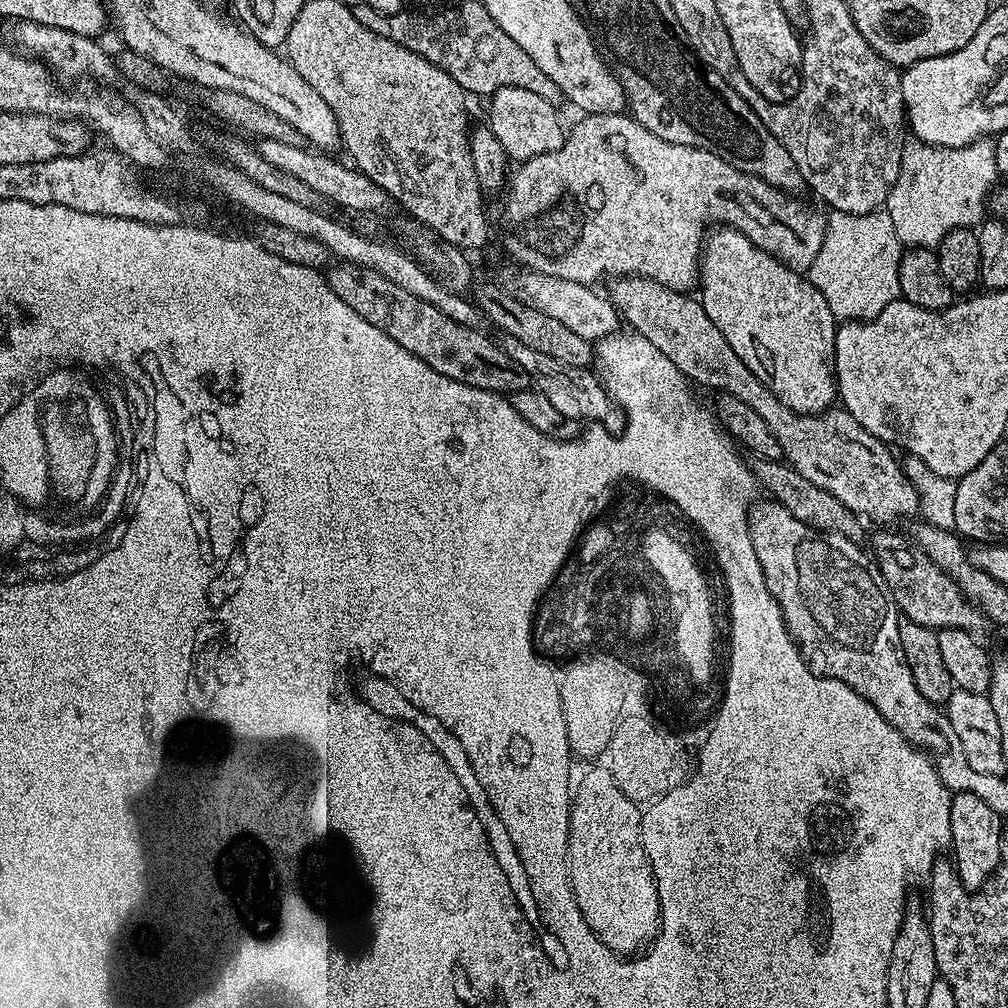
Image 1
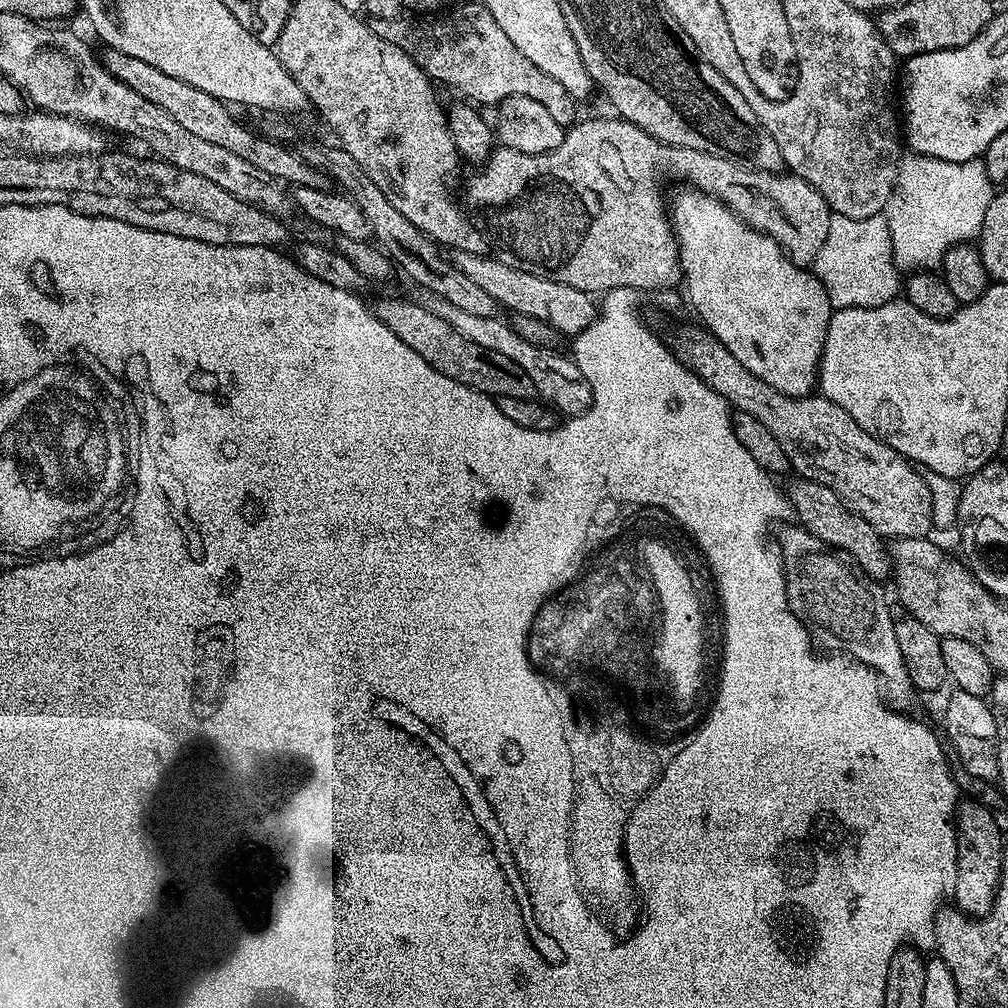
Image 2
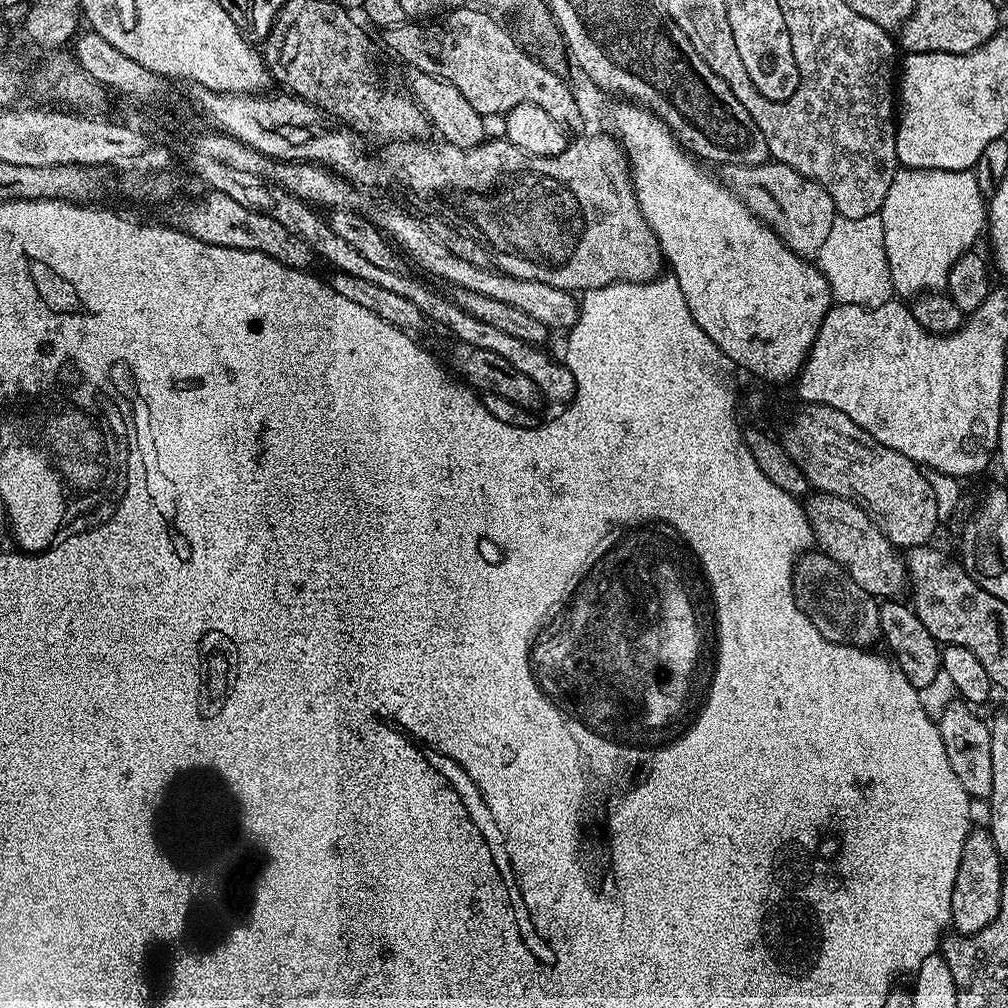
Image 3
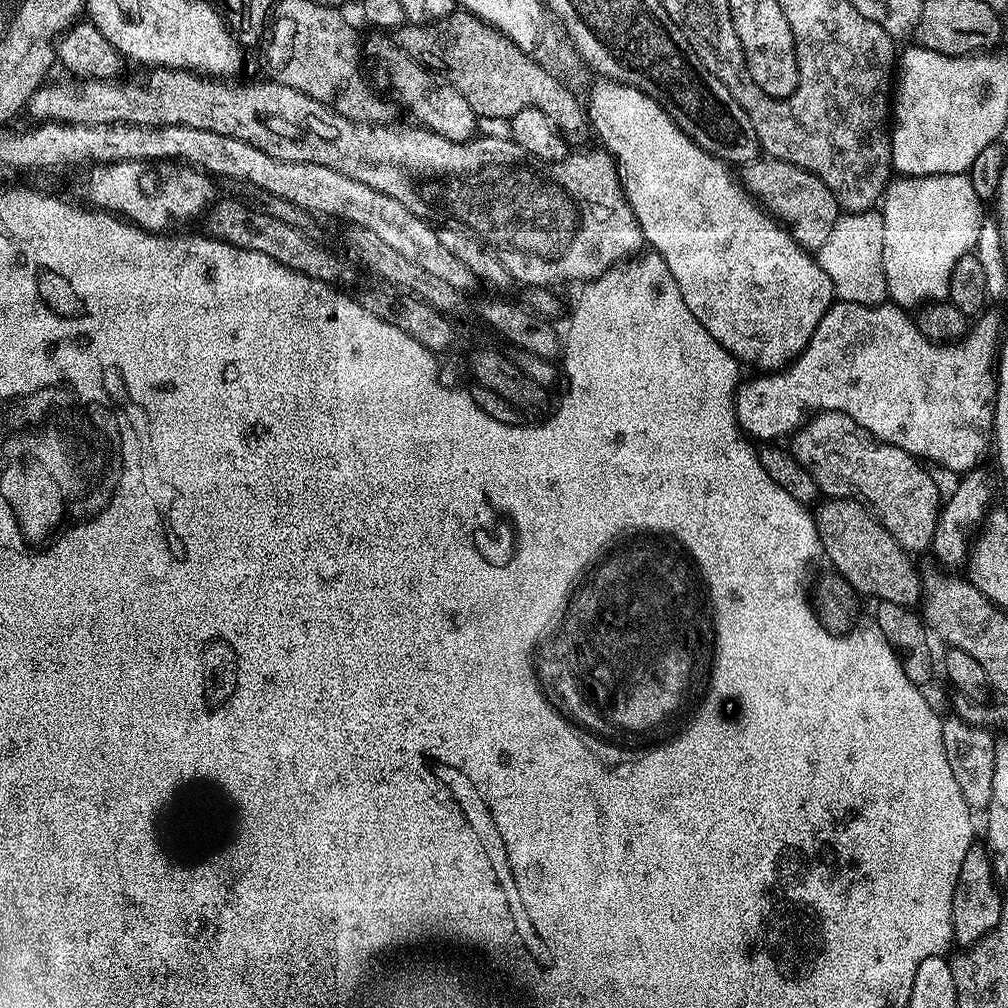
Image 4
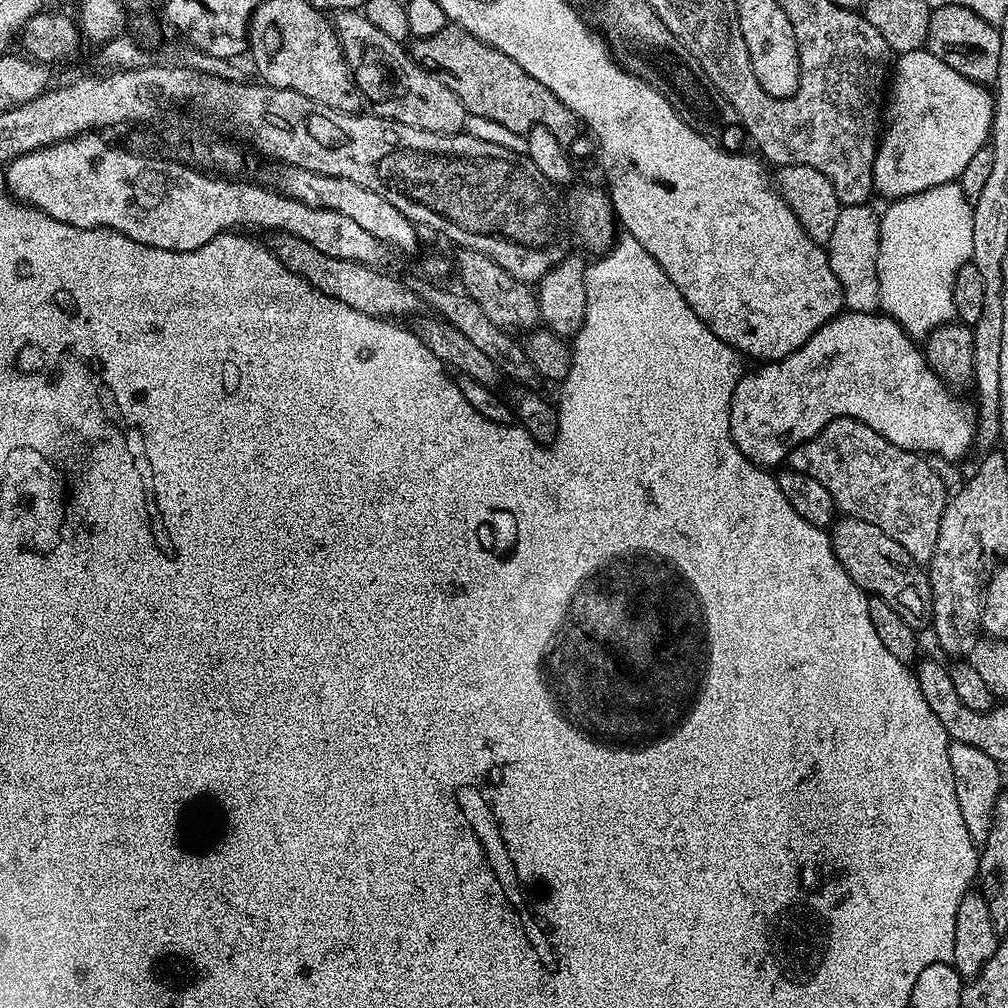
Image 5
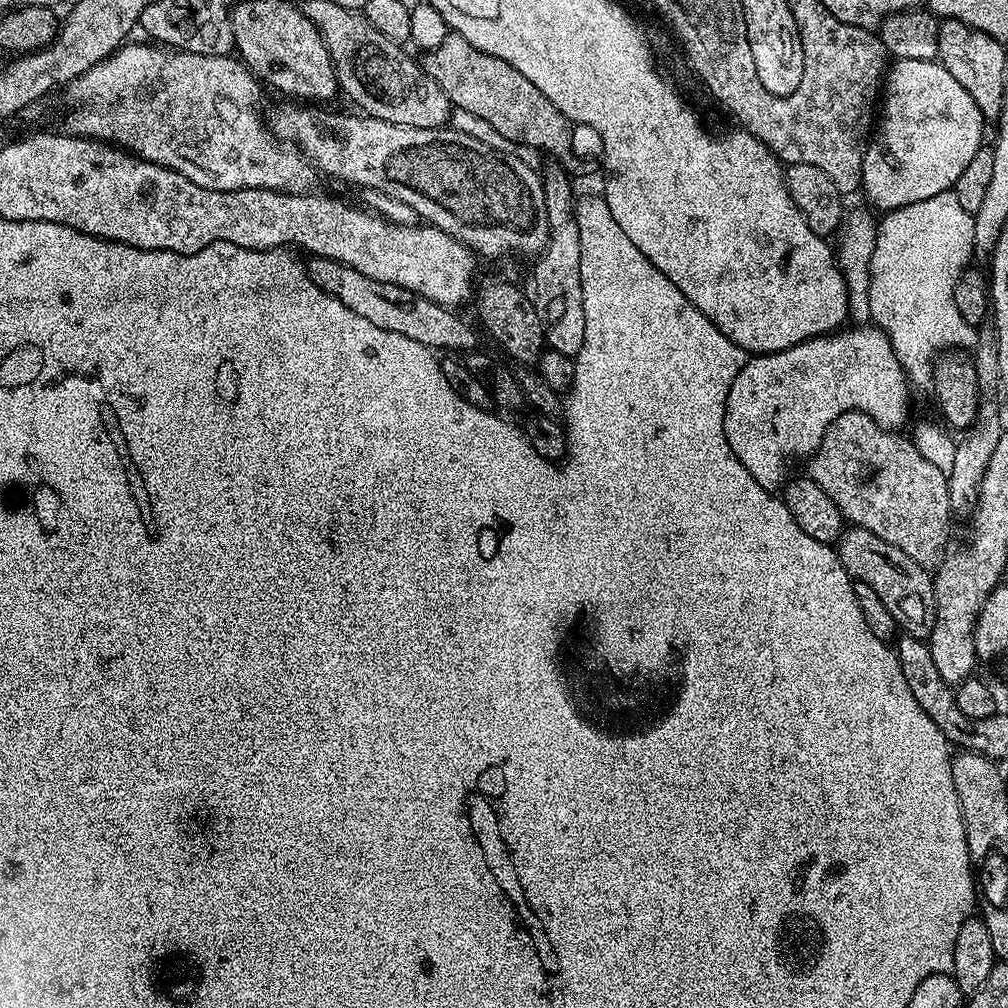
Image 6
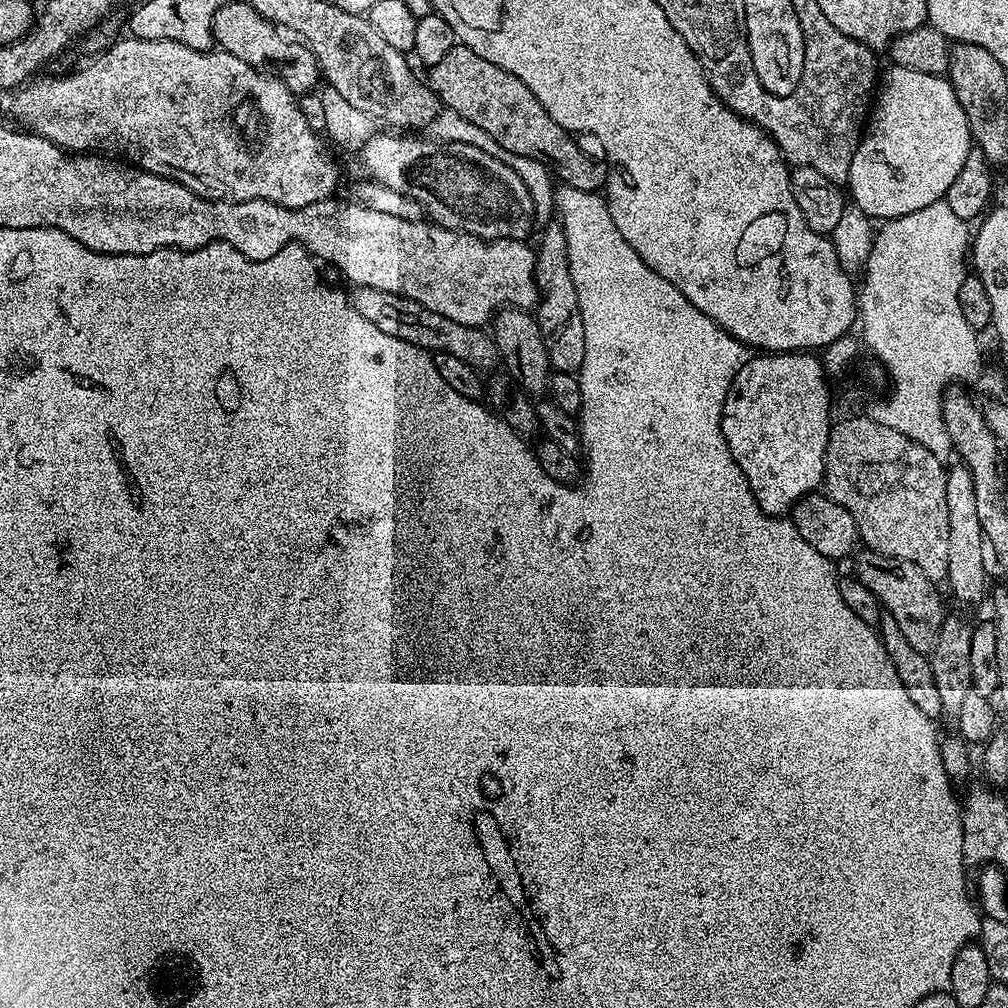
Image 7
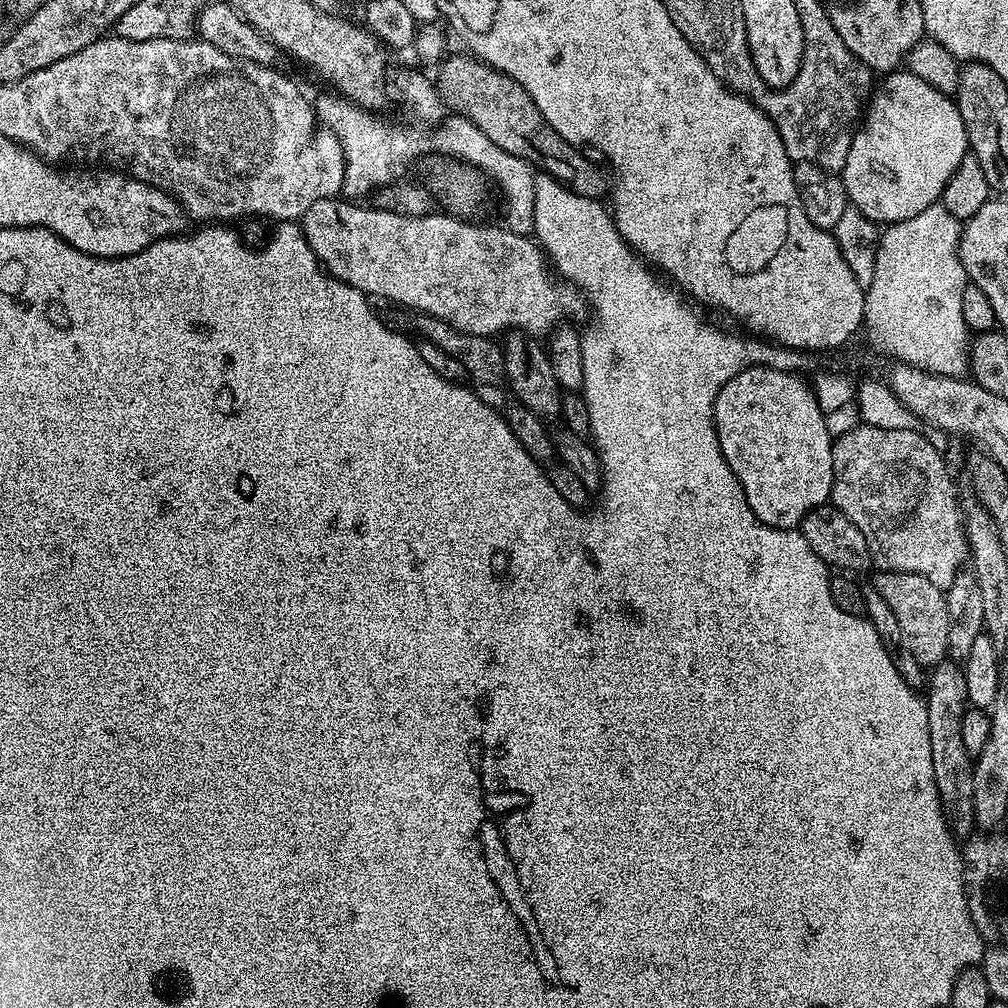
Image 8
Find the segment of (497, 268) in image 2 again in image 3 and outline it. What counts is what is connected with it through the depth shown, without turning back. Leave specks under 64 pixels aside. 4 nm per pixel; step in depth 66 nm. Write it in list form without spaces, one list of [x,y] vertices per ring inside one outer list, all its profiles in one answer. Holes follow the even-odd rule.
[[[372,200],[366,209],[366,216],[381,232],[387,236],[393,245],[399,248],[401,253],[406,254],[420,268],[425,268],[434,276],[453,284],[453,289],[464,289],[474,291],[475,294],[482,294],[488,298],[496,298],[507,305],[521,309],[523,313],[530,314],[539,322],[545,324],[549,330],[567,330],[576,323],[580,306],[577,297],[567,288],[550,286],[546,282],[534,282],[526,278],[509,276],[507,272],[501,272],[495,267],[474,266],[474,262],[466,262],[466,258],[458,258],[454,250],[444,243],[439,235],[435,236],[422,221],[416,216],[411,216],[404,208],[391,204],[388,200]]]

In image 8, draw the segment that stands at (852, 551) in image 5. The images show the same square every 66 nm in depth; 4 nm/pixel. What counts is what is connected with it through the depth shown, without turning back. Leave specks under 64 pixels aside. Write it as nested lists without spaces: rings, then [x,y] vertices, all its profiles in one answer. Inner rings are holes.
[[[880,570],[874,586],[880,591],[882,598],[886,598],[890,610],[894,610],[894,615],[898,617],[898,626],[902,626],[902,638],[910,654],[914,654],[920,665],[935,666],[949,655],[948,635],[952,623],[942,589],[918,574],[891,570]]]

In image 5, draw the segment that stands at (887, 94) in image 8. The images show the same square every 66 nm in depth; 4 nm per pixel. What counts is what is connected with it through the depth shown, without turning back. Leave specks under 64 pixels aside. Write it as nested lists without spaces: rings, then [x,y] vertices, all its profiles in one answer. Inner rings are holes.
[[[919,48],[913,52],[899,53],[897,62],[894,64],[894,79],[890,84],[890,104],[892,100],[892,121],[887,121],[886,127],[882,132],[882,139],[878,144],[878,151],[874,158],[874,182],[873,189],[877,193],[880,192],[885,196],[885,201],[901,200],[904,196],[913,196],[919,192],[925,192],[931,188],[937,188],[943,184],[950,184],[959,181],[962,170],[966,170],[970,158],[974,158],[974,154],[978,154],[978,150],[982,150],[989,143],[992,134],[992,112],[994,96],[991,91],[983,84],[975,84],[970,78],[966,78],[962,74],[958,74],[958,70],[954,70],[950,66],[946,66],[946,62],[942,62],[938,58],[934,58],[934,54]]]

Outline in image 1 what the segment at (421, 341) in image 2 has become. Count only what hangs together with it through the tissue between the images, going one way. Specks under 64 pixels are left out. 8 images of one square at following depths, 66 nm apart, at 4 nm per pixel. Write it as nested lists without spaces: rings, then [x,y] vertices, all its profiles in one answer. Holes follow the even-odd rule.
[[[336,262],[327,269],[326,279],[330,290],[334,290],[334,294],[338,294],[338,298],[342,298],[342,302],[346,302],[346,306],[350,306],[350,310],[354,310],[362,318],[366,318],[366,322],[370,322],[370,326],[378,326],[378,330],[382,330],[382,334],[394,338],[394,342],[398,342],[398,346],[402,346],[402,350],[410,350],[410,354],[414,354],[414,358],[426,362],[426,366],[430,366],[430,370],[438,370],[438,374],[446,374],[446,378],[454,378],[454,382],[462,382],[466,386],[486,390],[490,394],[511,394],[529,387],[530,381],[526,370],[522,370],[522,366],[518,366],[518,362],[514,362],[514,358],[510,358],[510,354],[506,354],[504,347],[497,341],[495,344],[484,333],[484,330],[467,328],[454,322],[454,318],[446,318],[446,314],[442,314],[442,310],[430,306],[430,302],[422,302],[422,298],[414,298],[414,294],[402,290],[402,286],[394,286],[394,282],[390,282],[390,278],[382,278],[382,274],[369,268],[359,268],[356,264]]]

